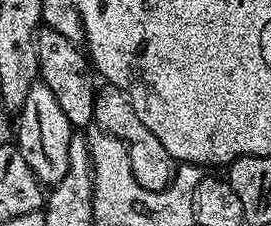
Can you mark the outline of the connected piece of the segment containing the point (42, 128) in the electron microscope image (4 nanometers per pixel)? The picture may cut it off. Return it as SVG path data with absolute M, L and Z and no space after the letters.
M41 82L35 84L25 97L23 111L17 116L17 143L40 184L54 186L61 182L61 178L65 178L65 170L69 168L69 142L72 135L69 118L65 118L61 106L57 106L57 98L49 91L49 86Z

